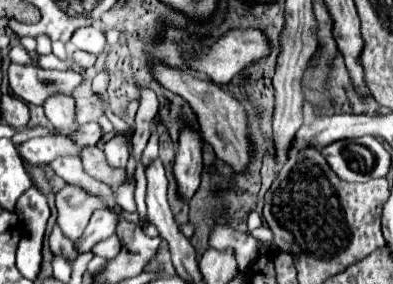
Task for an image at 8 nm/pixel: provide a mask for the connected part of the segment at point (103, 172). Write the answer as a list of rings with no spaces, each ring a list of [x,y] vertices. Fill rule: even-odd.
[[[97,146],[83,148],[83,168],[89,176],[109,184],[111,188],[117,188],[117,186],[127,182],[127,172],[109,166],[107,160],[105,160],[103,150],[99,150]]]

